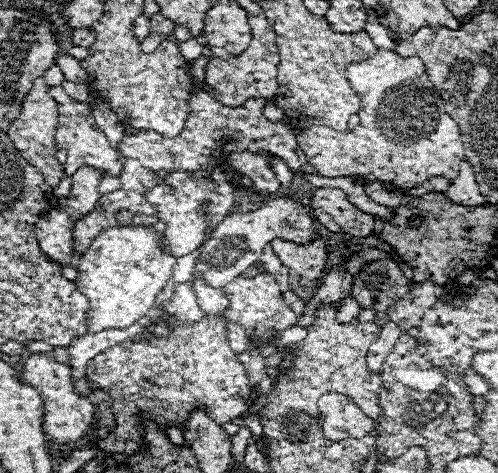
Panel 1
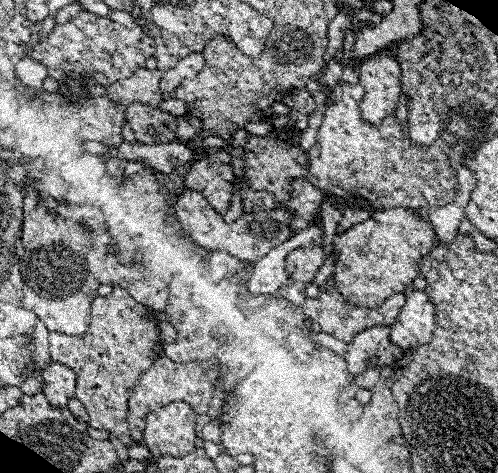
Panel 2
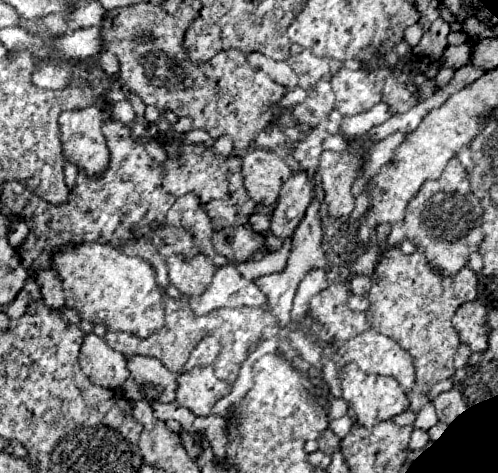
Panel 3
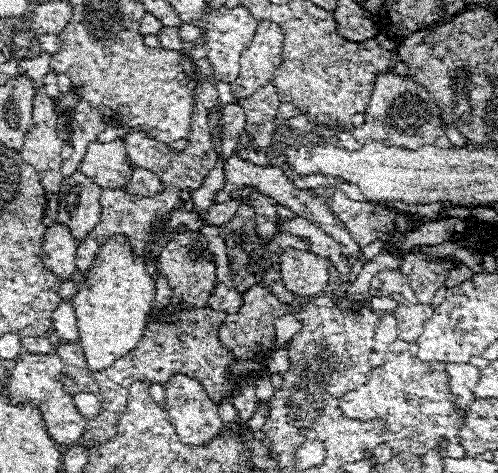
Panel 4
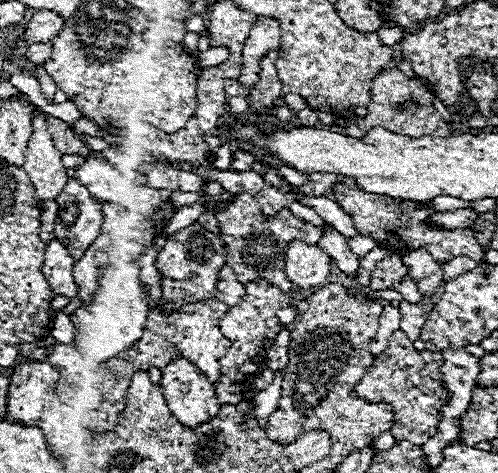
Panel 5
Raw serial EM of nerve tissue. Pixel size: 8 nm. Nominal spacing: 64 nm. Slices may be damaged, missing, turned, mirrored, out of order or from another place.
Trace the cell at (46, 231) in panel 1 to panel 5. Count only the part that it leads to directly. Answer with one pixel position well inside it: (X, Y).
(58, 265)

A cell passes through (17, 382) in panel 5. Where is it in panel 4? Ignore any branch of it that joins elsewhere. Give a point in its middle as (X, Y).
(37, 378)

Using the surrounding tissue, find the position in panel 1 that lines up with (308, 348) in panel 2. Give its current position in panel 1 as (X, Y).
(135, 169)

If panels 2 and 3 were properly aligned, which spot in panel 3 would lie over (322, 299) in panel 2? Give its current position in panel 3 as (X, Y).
(188, 321)

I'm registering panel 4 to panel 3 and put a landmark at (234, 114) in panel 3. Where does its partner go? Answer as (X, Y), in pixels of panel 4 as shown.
(323, 335)

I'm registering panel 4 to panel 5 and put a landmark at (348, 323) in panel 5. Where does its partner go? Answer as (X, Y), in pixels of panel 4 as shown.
(346, 332)

